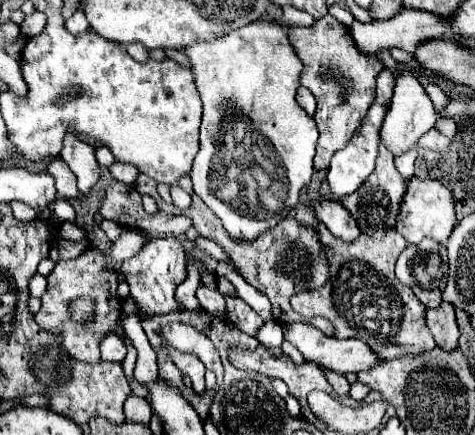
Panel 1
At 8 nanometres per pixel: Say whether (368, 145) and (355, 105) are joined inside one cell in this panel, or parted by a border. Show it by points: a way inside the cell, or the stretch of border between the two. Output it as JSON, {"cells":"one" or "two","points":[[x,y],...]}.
{"cells":"two","points":[[324,173],[329,169],[331,158],[335,155],[335,152],[345,148],[365,119],[371,104],[373,104],[376,98],[377,76],[384,71]]}

